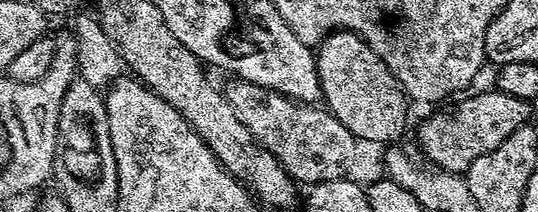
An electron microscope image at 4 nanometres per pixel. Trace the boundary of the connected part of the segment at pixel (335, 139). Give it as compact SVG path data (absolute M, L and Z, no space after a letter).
M239 79L229 82L226 94L238 119L249 128L253 139L266 147L278 163L282 163L293 181L311 187L327 181L342 181L351 174L348 172L356 161L358 148L356 136L346 131L346 127L342 127L342 123L327 108L291 101L286 95L258 87L258 83Z

